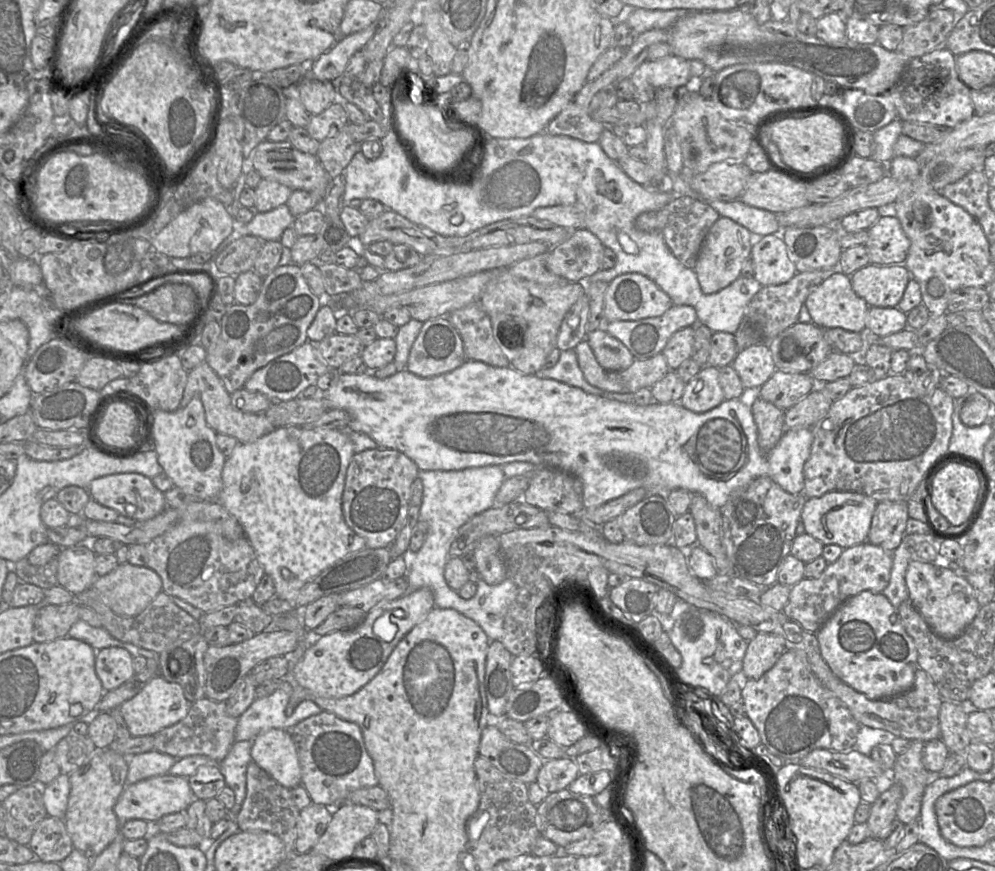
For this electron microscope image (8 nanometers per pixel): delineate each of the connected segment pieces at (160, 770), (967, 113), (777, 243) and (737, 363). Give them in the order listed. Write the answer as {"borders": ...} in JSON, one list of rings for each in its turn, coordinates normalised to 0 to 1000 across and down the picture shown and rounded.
{"borders":[[[[155,860],[134,867],[129,870],[127,899],[135,900],[151,892],[169,889],[178,873],[172,867]]],[[[951,54],[915,68],[901,98],[892,106],[907,139],[937,141],[959,147],[980,131],[976,102],[964,90],[961,65]]],[[[784,268],[768,271],[758,280],[755,299],[757,318],[766,328],[791,325],[801,313]]],[[[768,393],[743,403],[735,419],[749,447],[764,445],[780,426],[775,403]]]]}

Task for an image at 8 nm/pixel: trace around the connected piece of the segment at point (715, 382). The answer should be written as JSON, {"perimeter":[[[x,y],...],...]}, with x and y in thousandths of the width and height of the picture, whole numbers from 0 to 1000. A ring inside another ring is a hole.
{"perimeter":[[[713,419],[689,440],[683,464],[697,474],[709,474],[723,466],[728,451],[723,439],[724,424]]]}

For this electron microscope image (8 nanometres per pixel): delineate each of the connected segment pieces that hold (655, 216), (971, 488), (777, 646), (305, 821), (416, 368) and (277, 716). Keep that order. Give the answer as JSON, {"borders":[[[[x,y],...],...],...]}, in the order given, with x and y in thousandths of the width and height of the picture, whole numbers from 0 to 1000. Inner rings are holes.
{"borders":[[[[677,225],[666,239],[644,245],[638,251],[640,264],[661,265],[676,293],[690,308],[697,309],[706,279],[715,259],[724,250],[723,245],[707,230],[691,225]]],[[[954,533],[939,550],[937,575],[955,599],[968,602],[980,583],[984,560],[984,550],[978,538]]],[[[762,727],[752,737],[746,765],[748,777],[763,780],[780,762],[789,746],[790,737],[785,730]]],[[[312,923],[302,931],[297,945],[296,978],[312,978],[326,958],[335,936],[335,929],[322,923]]],[[[447,365],[425,371],[412,403],[408,424],[425,434],[452,427],[468,414],[465,392]]],[[[291,777],[284,780],[272,798],[257,801],[239,824],[236,851],[254,851],[258,844],[271,837],[291,839],[301,829],[325,816],[314,804],[306,804],[292,822],[288,822],[286,814],[294,796],[295,785]]]]}

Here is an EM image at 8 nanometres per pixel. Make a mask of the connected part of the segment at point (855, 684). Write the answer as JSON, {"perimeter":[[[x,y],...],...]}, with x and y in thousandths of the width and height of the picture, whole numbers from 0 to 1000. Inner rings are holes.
{"perimeter":[[[867,679],[853,687],[836,705],[820,727],[826,754],[836,772],[858,792],[872,803],[892,803],[914,793],[923,768],[923,750],[918,734],[911,726],[903,699],[887,681]]]}

